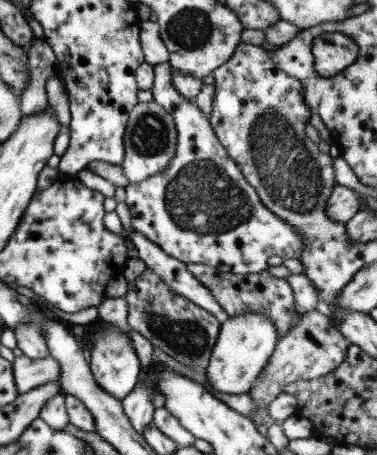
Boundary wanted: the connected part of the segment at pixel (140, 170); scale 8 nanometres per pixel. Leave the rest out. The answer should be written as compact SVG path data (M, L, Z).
M154 101L138 104L128 118L124 142L124 175L131 183L146 181L152 174L163 172L176 153L175 119Z

